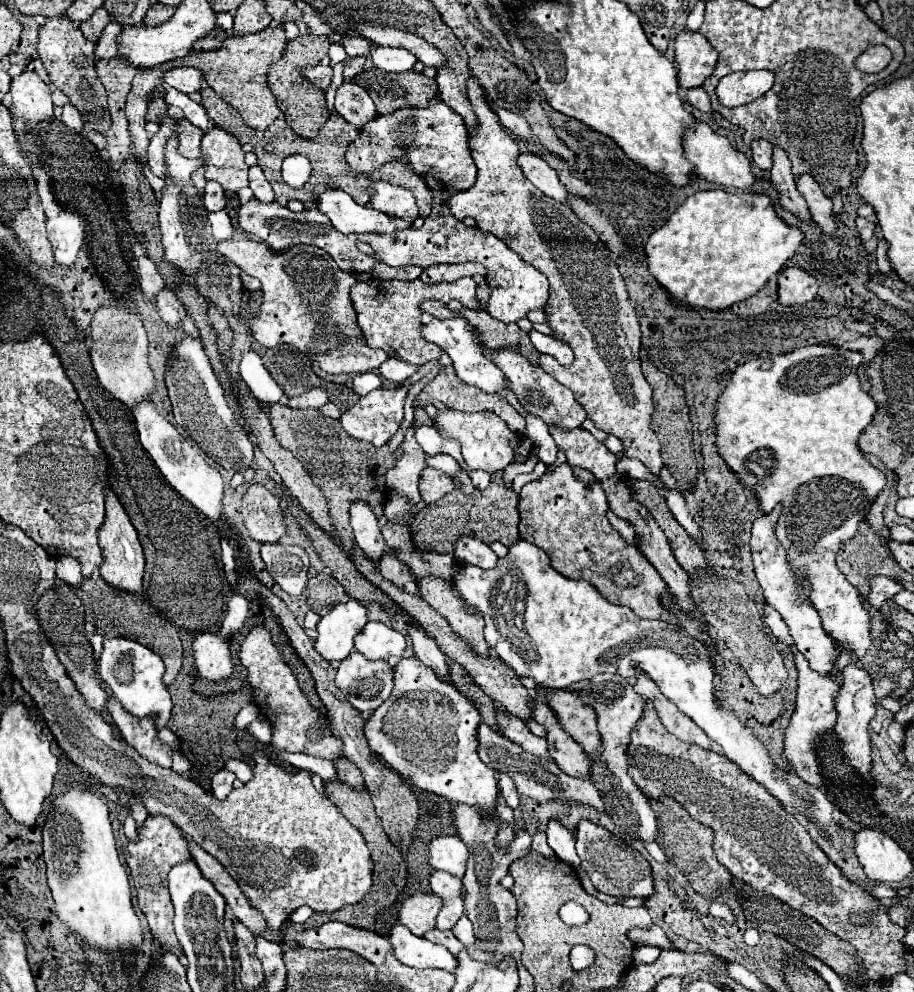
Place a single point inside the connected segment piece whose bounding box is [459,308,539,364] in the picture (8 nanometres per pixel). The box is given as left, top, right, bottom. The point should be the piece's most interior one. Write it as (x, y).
(493, 334)

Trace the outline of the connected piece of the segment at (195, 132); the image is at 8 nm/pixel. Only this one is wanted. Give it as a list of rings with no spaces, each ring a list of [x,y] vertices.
[[[183,120],[181,124],[177,124],[177,136],[179,136],[179,152],[187,158],[201,158],[201,138],[203,132],[189,124],[187,120]]]

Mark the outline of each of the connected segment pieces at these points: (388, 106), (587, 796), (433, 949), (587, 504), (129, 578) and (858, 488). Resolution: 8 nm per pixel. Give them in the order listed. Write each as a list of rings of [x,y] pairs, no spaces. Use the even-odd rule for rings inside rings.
[[[371,66],[355,76],[353,82],[369,92],[375,102],[377,114],[391,114],[407,106],[423,108],[437,96],[437,82],[415,70],[387,74]]]
[[[487,724],[479,726],[479,756],[489,768],[493,768],[497,772],[505,772],[507,776],[511,776],[513,782],[517,784],[517,792],[521,796],[529,796],[537,802],[575,800],[575,802],[589,804],[597,810],[603,810],[603,800],[601,800],[601,796],[591,780],[581,778],[581,776],[567,776],[565,772],[561,772],[557,768],[555,762],[547,762],[547,760],[537,758],[537,756],[535,758],[529,756],[521,746],[513,744],[511,740],[505,740],[505,736],[501,736],[499,732],[493,732]]]
[[[393,922],[385,936],[391,942],[395,958],[411,968],[441,968],[447,972],[455,972],[457,958],[449,954],[447,948],[441,948],[435,942],[435,930],[425,932],[423,938],[411,934],[401,922]],[[429,940],[429,942],[427,942]]]
[[[563,462],[551,474],[543,474],[539,480],[527,482],[521,488],[519,536],[523,540],[539,546],[541,550],[545,550],[549,554],[551,566],[559,574],[563,574],[567,578],[579,578],[579,580],[591,582],[609,602],[631,608],[639,618],[667,620],[669,612],[665,612],[661,608],[661,600],[657,600],[657,592],[661,592],[661,588],[667,588],[667,584],[663,582],[659,572],[649,564],[649,560],[645,560],[645,556],[641,556],[639,548],[625,542],[619,536],[619,532],[613,530],[613,526],[609,524],[609,520],[605,516],[607,510],[609,510],[609,504],[607,504],[607,496],[605,496],[601,484],[597,480],[593,480],[593,482],[577,480],[573,474],[573,468],[567,462]]]
[[[105,488],[105,522],[97,532],[99,536],[99,546],[101,546],[101,576],[105,582],[109,582],[115,588],[129,590],[129,592],[141,592],[143,588],[143,570],[145,570],[145,560],[143,560],[143,548],[137,538],[137,530],[129,522],[129,516],[125,514],[119,498],[113,494],[111,488]]]
[[[807,346],[767,360],[749,360],[733,372],[729,384],[717,398],[715,412],[715,446],[719,456],[737,474],[739,482],[755,492],[765,514],[771,512],[775,504],[781,504],[775,536],[787,552],[791,570],[803,574],[803,580],[809,582],[809,602],[819,612],[825,632],[839,650],[845,648],[853,658],[863,658],[871,646],[871,618],[861,594],[837,572],[835,556],[837,548],[855,536],[857,524],[865,520],[869,506],[885,486],[885,474],[873,468],[857,448],[857,436],[877,412],[873,398],[859,386],[859,364],[859,352],[833,346]]]

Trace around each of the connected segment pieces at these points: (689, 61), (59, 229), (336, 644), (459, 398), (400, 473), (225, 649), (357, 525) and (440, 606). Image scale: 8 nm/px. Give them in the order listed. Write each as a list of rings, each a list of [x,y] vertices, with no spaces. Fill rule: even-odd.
[[[679,32],[675,38],[675,64],[677,64],[677,82],[679,88],[683,90],[691,90],[691,88],[699,88],[705,78],[709,78],[715,70],[717,64],[717,52],[713,50],[713,46],[709,42],[705,42],[705,38],[699,32]]]
[[[65,210],[57,218],[47,220],[47,234],[55,260],[59,264],[71,266],[85,242],[85,220],[79,214]]]
[[[347,600],[337,604],[317,624],[319,638],[315,650],[327,662],[341,662],[353,652],[353,638],[367,624],[367,610],[359,600]]]
[[[451,366],[445,368],[445,372],[437,374],[429,384],[425,384],[425,388],[419,392],[417,400],[413,402],[413,406],[421,406],[425,408],[427,404],[437,404],[443,402],[447,408],[451,410],[463,410],[463,412],[481,412],[481,410],[489,410],[495,412],[499,418],[505,420],[505,424],[509,426],[509,430],[513,430],[515,434],[525,434],[525,420],[523,416],[503,398],[497,394],[489,394],[489,392],[481,392],[477,386],[473,384],[465,384],[463,380],[459,380],[459,376],[455,374],[455,370]]]
[[[411,424],[405,432],[405,440],[401,444],[403,456],[395,462],[395,466],[387,474],[387,486],[393,494],[405,498],[409,506],[417,506],[421,502],[417,482],[419,474],[425,468],[425,452],[415,440],[415,426]]]
[[[203,632],[193,640],[195,666],[205,680],[223,680],[231,676],[231,654],[225,638],[219,632]]]
[[[355,500],[349,508],[349,514],[357,548],[361,548],[369,560],[379,562],[381,554],[385,552],[385,540],[381,536],[381,528],[377,526],[377,516],[363,500]]]
[[[427,574],[421,580],[417,580],[417,592],[431,608],[435,608],[451,624],[453,632],[457,632],[471,644],[471,648],[477,654],[487,656],[489,648],[483,638],[481,614],[477,610],[465,610],[465,604],[457,594],[453,582]]]

